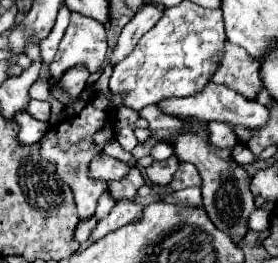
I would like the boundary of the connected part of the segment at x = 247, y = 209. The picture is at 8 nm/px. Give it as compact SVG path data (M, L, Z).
M185 119L185 123L191 125L191 129L181 129L179 133L173 133L169 135L169 145L173 147L173 153L179 161L187 161L187 163L193 163L199 171L199 175L203 177L203 209L207 211L209 219L225 233L229 233L233 237L235 243L239 243L245 233L247 233L247 217L255 211L255 203L253 203L253 193L249 191L249 183L251 183L251 175L243 169L243 165L235 163L233 159L221 159L217 157L217 153L213 149L219 149L219 147L213 147L209 143L209 129L203 127L203 121L191 121L191 119Z

